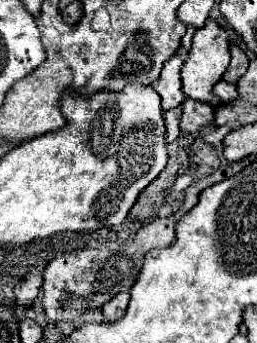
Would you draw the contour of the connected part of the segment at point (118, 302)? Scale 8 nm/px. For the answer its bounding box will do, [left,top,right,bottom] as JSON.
[102,292,128,322]

